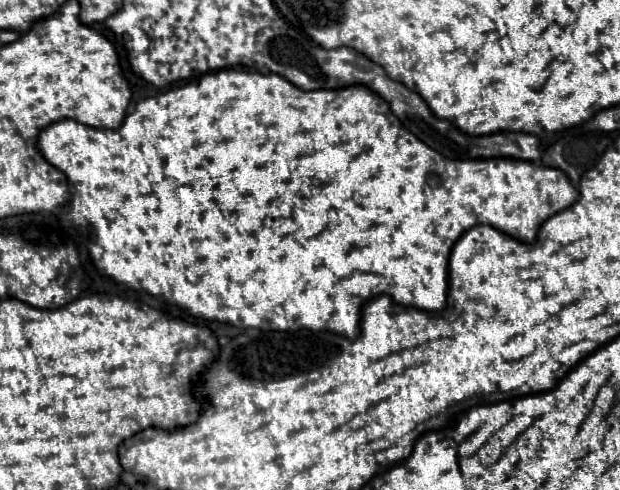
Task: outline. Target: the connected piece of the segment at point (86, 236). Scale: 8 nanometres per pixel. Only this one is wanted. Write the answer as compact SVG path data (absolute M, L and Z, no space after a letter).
M219 69L197 81L161 93L159 97L139 101L135 111L129 113L125 123L115 131L89 127L75 119L63 119L41 131L37 145L45 159L67 175L67 181L73 187L71 211L61 213L61 227L75 229L75 235L81 243L85 243L95 267L103 275L109 275L131 289L145 289L151 295L163 297L165 301L189 311L187 315L196 320L221 321L235 327L261 327L275 331L297 331L297 327L309 327L313 331L327 329L349 339L357 339L361 333L359 321L365 303L379 295L389 295L399 305L411 305L423 311L445 309L449 289L449 253L463 231L481 221L479 217L493 217L499 231L531 243L537 237L541 223L549 219L549 215L569 207L569 203L575 203L579 195L569 177L557 167L545 167L513 157L447 159L405 129L391 113L385 99L365 85L303 91L275 73L263 75L257 71L237 69Z

